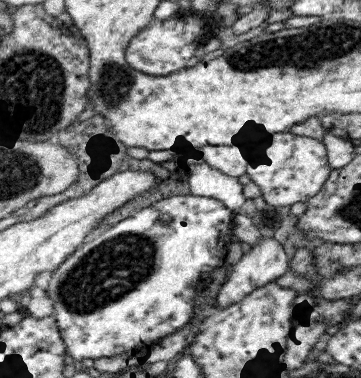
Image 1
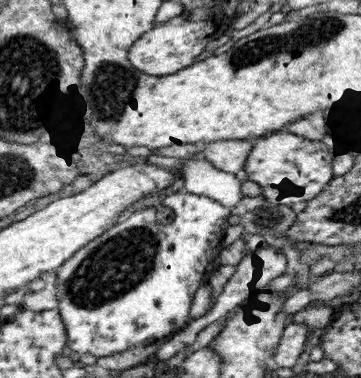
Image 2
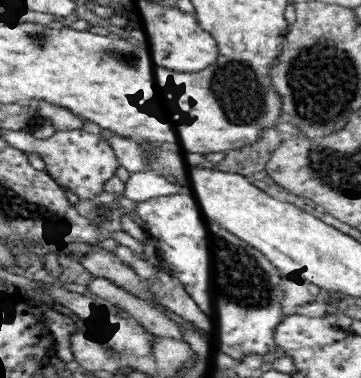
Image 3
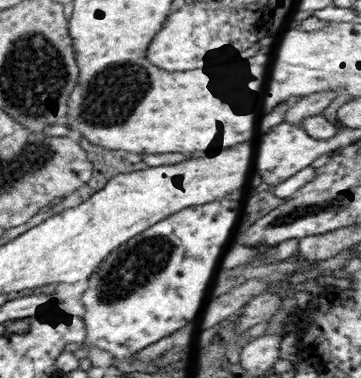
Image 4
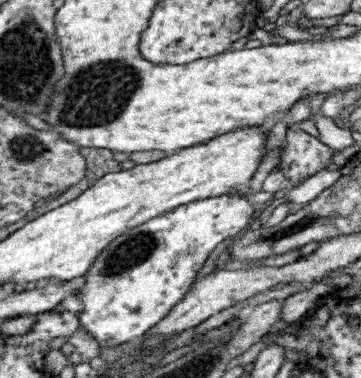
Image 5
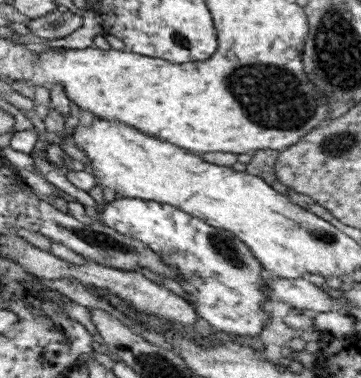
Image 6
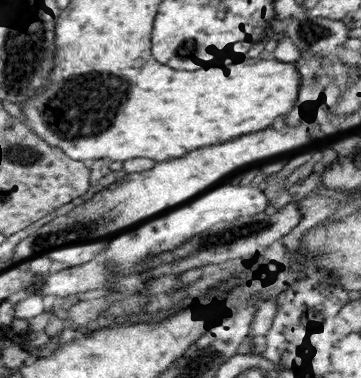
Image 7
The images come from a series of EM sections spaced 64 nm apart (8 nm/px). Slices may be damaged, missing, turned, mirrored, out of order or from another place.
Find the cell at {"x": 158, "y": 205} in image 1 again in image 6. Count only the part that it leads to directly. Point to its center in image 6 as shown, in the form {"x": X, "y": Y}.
{"x": 225, "y": 282}

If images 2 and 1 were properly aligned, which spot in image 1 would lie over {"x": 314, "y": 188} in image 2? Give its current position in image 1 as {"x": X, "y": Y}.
{"x": 312, "y": 184}

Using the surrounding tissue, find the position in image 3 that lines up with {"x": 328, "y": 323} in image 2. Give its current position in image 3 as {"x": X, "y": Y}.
{"x": 38, "y": 326}

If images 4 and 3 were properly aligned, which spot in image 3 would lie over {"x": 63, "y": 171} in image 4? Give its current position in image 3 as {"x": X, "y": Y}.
{"x": 292, "y": 170}

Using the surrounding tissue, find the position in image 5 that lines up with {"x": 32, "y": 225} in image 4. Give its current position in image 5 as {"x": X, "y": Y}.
{"x": 22, "y": 222}

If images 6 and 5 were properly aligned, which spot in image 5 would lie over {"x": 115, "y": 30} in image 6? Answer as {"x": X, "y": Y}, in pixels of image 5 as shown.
{"x": 245, "y": 30}

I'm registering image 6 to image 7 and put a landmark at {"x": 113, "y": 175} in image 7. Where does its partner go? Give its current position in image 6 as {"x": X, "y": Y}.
{"x": 251, "y": 168}

